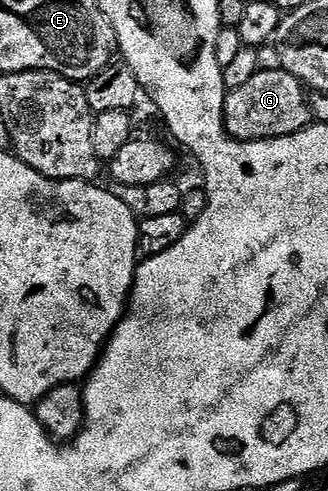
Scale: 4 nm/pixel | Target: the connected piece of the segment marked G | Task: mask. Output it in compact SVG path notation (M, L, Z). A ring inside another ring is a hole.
M259 68L242 87L227 92L224 103L224 123L231 137L237 141L267 141L277 137L291 137L296 131L312 124L308 90L287 69Z

